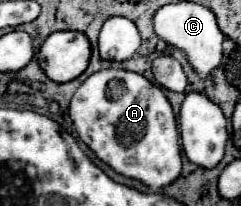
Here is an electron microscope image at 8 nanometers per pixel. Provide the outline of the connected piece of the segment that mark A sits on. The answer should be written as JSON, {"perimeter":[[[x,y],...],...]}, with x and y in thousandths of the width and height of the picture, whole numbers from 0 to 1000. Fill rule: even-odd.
{"perimeter":[[[423,340],[382,359],[299,466],[290,573],[324,670],[465,825],[581,874],[631,922],[705,903],[755,835],[739,621],[672,427],[564,350]]]}

